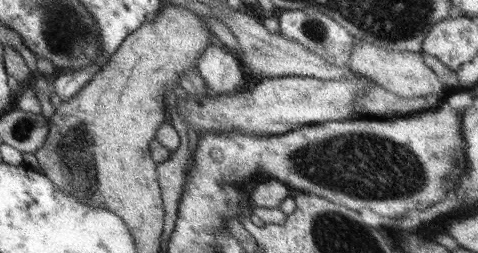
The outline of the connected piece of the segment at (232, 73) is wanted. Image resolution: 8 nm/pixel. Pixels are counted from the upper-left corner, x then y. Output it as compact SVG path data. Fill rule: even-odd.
M211 43L197 60L196 68L205 85L221 95L243 90L243 72L231 54L221 46Z

